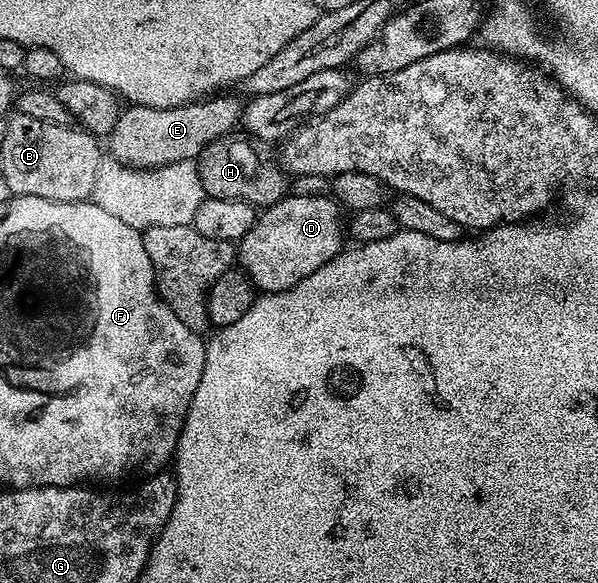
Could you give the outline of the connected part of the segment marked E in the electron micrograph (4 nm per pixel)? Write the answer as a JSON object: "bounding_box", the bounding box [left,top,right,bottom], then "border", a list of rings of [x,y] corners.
{"bounding_box":[107,96,242,170],"border":[[[204,96],[195,102],[185,102],[182,106],[171,106],[170,108],[150,108],[149,106],[129,105],[127,108],[121,109],[120,118],[114,124],[111,134],[107,135],[108,142],[107,153],[111,157],[117,158],[123,166],[130,166],[133,170],[153,170],[156,166],[169,166],[175,162],[192,162],[199,158],[201,151],[206,149],[210,143],[218,138],[222,138],[233,133],[235,126],[239,127],[242,122],[242,102],[239,97],[236,98],[220,98],[224,96]]]}

